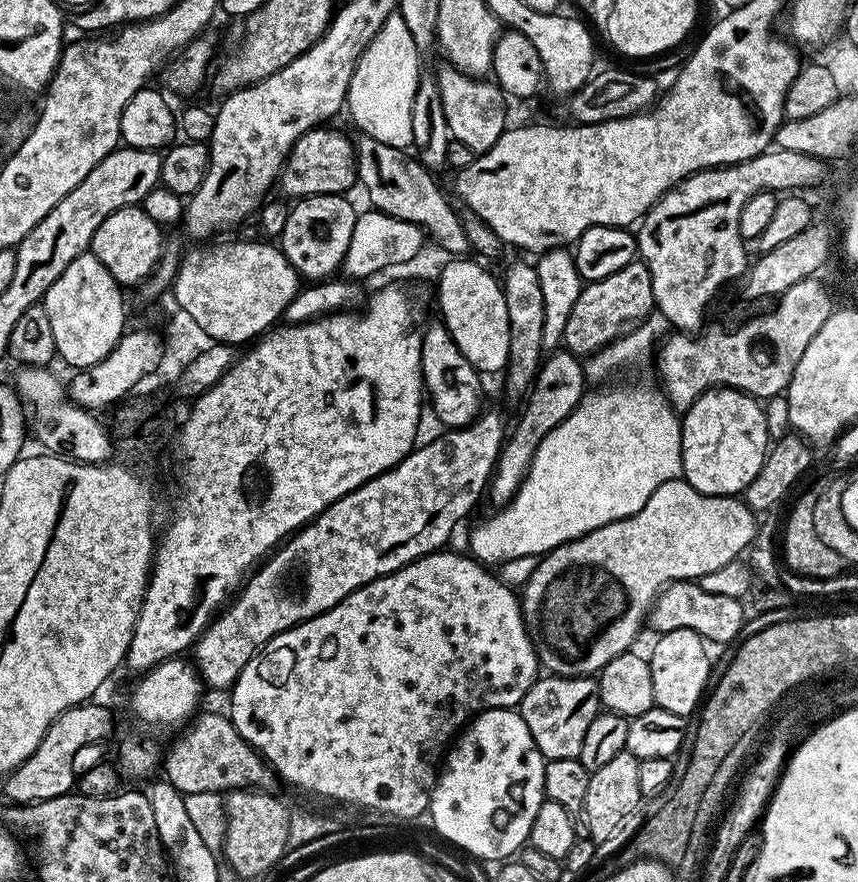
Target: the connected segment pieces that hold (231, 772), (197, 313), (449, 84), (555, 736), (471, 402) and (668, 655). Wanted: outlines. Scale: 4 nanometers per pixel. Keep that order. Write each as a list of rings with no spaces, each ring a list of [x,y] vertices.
[[[202,712],[183,729],[185,732],[163,757],[162,772],[164,768],[163,775],[167,781],[183,794],[202,794],[203,791],[227,794],[233,789],[271,789],[274,781],[271,767],[256,749],[240,737],[231,719],[216,712]]]
[[[232,240],[229,244],[216,244],[213,247],[211,244],[205,246],[196,246],[196,249],[186,252],[180,261],[180,268],[176,272],[176,277],[173,280],[172,295],[176,306],[188,313],[188,315],[198,323],[200,329],[207,334],[210,340],[221,344],[231,344],[239,346],[239,344],[247,345],[249,342],[255,341],[261,334],[267,333],[283,317],[284,312],[290,306],[290,302],[295,298],[296,293],[301,291],[302,277],[294,270],[294,266],[290,266],[290,262],[284,257],[284,253],[279,247],[272,242],[261,242],[256,240]]]
[[[455,66],[447,67],[439,69],[438,79],[451,139],[462,142],[462,146],[470,146],[470,150],[477,154],[489,152],[509,123],[508,108],[504,105],[506,94],[491,79],[467,76]]]
[[[541,675],[530,686],[518,705],[520,717],[526,722],[538,750],[545,761],[579,757],[590,722],[602,711],[600,686],[590,676]]]
[[[436,322],[423,329],[424,345],[422,346],[422,364],[424,383],[430,397],[430,408],[436,411],[438,419],[445,429],[467,428],[480,415],[484,396],[480,393],[481,373],[463,356],[454,342],[454,338],[444,327]]]
[[[679,628],[663,633],[660,641],[652,648],[652,656],[647,657],[650,678],[654,678],[655,707],[670,710],[670,714],[691,717],[692,711],[701,703],[709,687],[708,675],[712,672],[712,660],[708,657],[709,645],[703,636],[689,628]]]

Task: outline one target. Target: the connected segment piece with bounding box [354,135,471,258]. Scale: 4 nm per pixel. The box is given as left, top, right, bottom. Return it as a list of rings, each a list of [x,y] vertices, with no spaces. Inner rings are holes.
[[[361,135],[359,139],[354,144],[357,153],[357,179],[368,194],[371,202],[369,205],[388,216],[414,222],[424,229],[431,241],[433,238],[444,251],[450,252],[449,255],[465,257],[471,247],[466,238],[463,219],[460,214],[456,214],[444,196],[436,182],[437,177],[417,157],[408,156],[405,149],[386,146],[366,135]]]

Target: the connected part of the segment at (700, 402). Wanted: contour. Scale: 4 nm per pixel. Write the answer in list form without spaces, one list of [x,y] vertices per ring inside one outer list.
[[[711,388],[690,405],[682,416],[682,458],[684,462],[683,479],[694,490],[707,496],[740,496],[750,482],[762,470],[764,459],[768,456],[768,416],[759,399],[740,392],[737,388]]]

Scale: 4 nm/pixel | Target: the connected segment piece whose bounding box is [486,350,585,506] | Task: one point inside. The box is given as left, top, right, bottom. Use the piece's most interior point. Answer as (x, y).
(558, 389)

